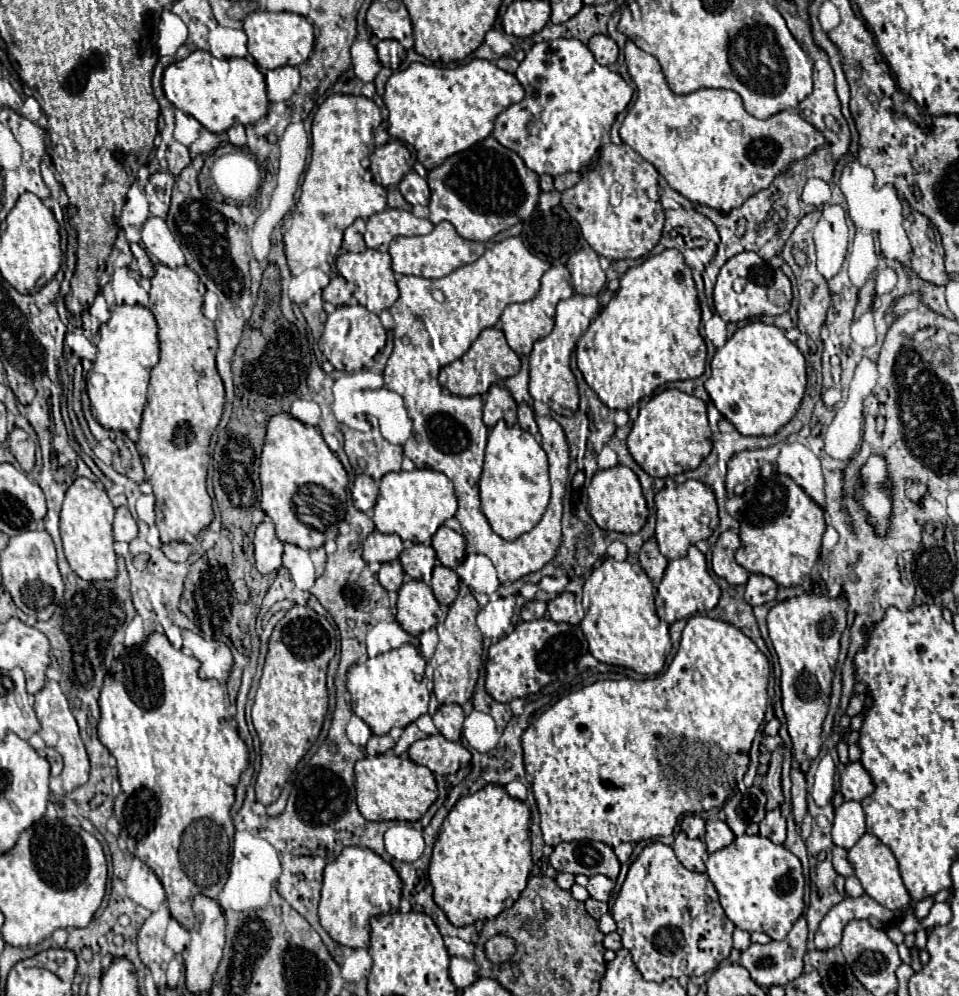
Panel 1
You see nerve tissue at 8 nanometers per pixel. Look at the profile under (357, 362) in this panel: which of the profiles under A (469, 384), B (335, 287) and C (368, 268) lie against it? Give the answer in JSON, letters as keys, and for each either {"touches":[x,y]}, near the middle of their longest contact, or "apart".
{"A":"apart","B":{"touches":[344,304]},"C":{"touches":[366,308]}}

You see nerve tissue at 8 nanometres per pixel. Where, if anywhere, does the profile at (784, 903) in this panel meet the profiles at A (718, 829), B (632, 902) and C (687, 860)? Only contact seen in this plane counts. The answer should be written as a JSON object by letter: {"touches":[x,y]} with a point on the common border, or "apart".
{"A":{"touches":[724,846]},"B":{"touches":[719,901]},"C":{"touches":[704,863]}}

